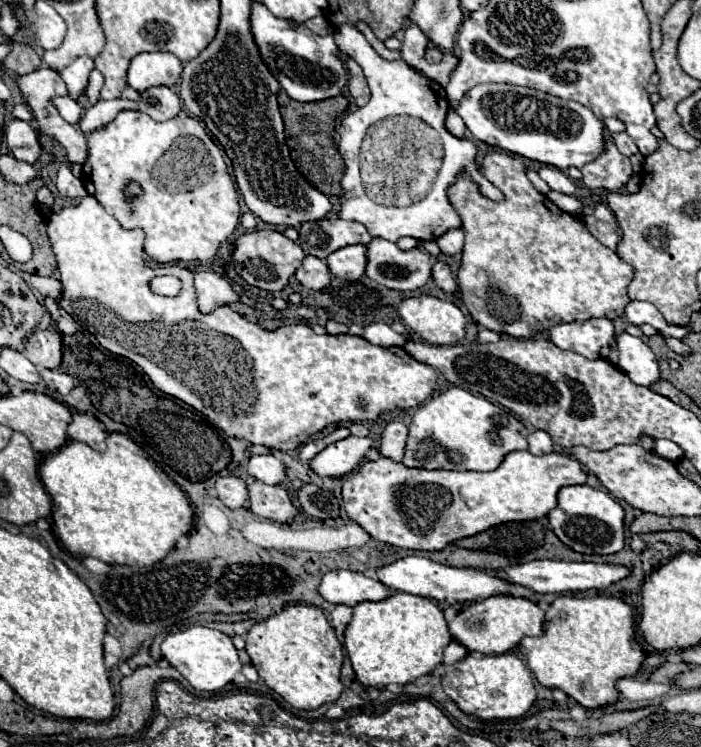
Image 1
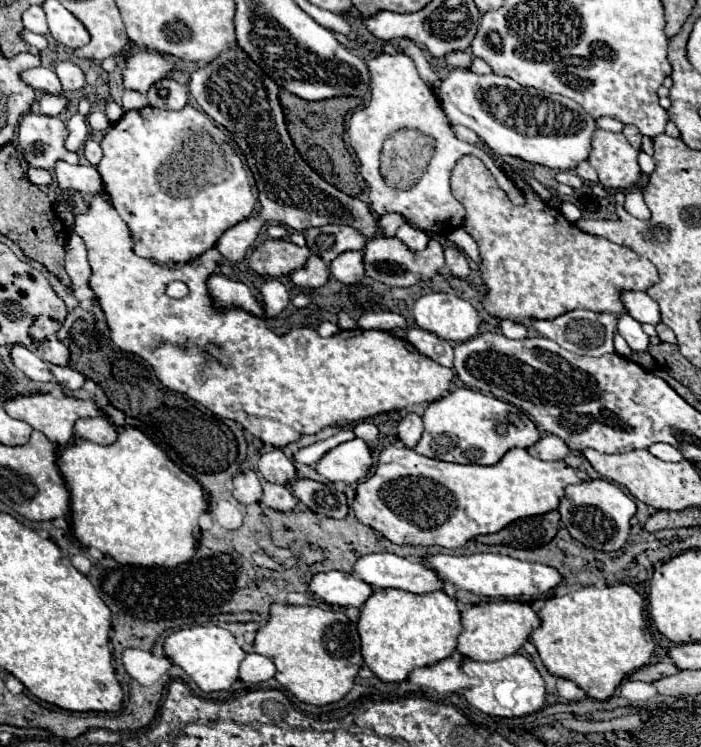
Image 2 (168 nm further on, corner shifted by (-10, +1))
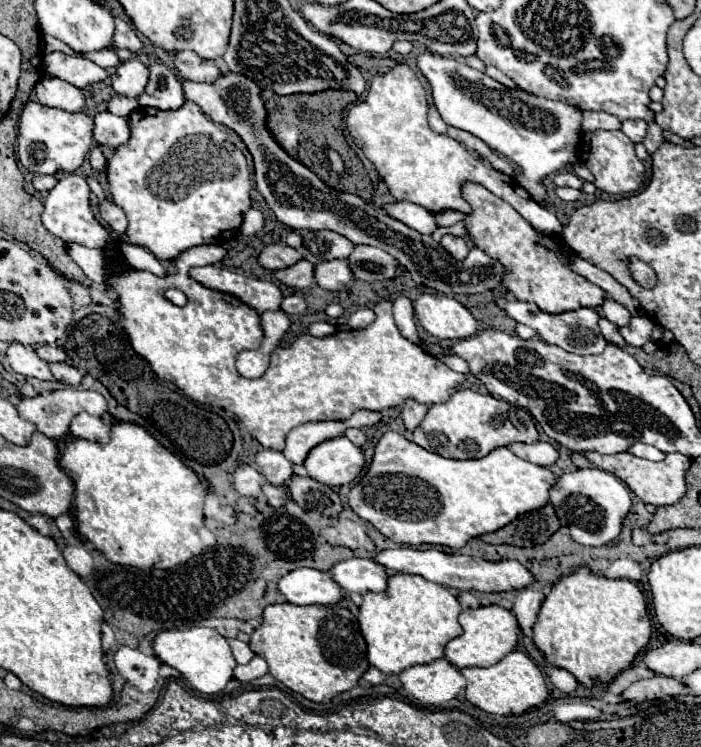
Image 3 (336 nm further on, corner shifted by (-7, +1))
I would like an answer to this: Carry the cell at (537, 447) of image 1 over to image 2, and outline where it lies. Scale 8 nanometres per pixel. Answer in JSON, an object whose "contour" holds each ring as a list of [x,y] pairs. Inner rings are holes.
{"contour":[[[554,434],[540,438],[534,446],[528,448],[528,454],[538,460],[564,460],[568,452],[568,446]]]}

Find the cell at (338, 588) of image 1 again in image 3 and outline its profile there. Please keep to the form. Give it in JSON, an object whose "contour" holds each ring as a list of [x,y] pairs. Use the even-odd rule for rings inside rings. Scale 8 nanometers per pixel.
{"contour":[[[297,568],[295,572],[283,576],[279,582],[279,592],[287,598],[287,602],[299,606],[333,606],[345,598],[343,588],[335,584],[331,574],[313,568]]]}

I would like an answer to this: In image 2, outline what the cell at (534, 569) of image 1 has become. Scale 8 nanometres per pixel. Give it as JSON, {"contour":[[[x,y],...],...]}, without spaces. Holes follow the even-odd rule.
{"contour":[[[428,554],[420,558],[426,568],[434,570],[442,582],[450,582],[460,590],[490,598],[516,598],[516,596],[536,596],[550,592],[560,580],[560,572],[534,562],[522,562],[504,554],[470,554],[470,556],[450,556],[450,554]]]}

